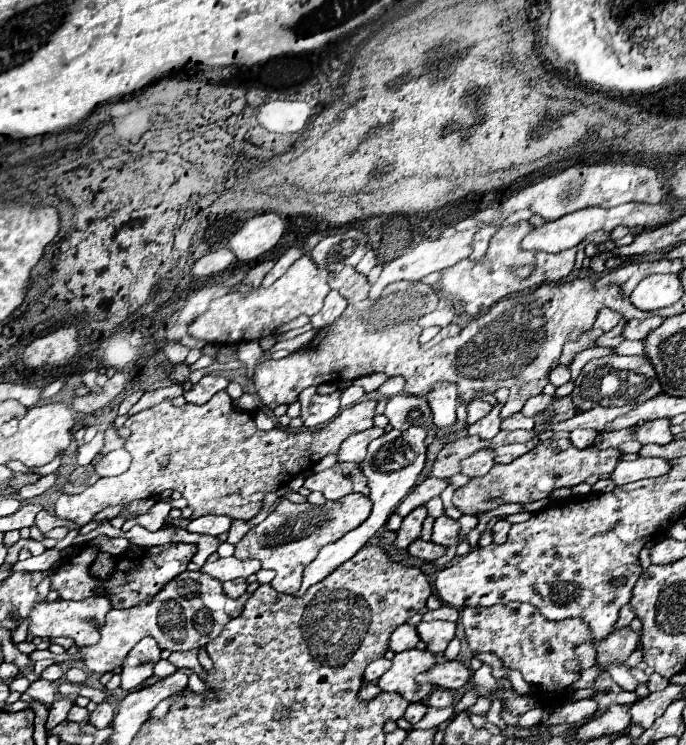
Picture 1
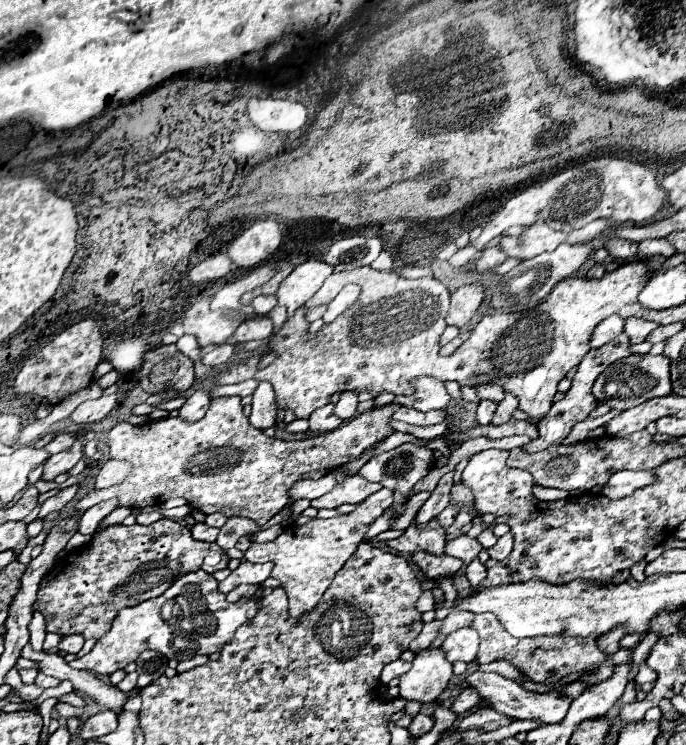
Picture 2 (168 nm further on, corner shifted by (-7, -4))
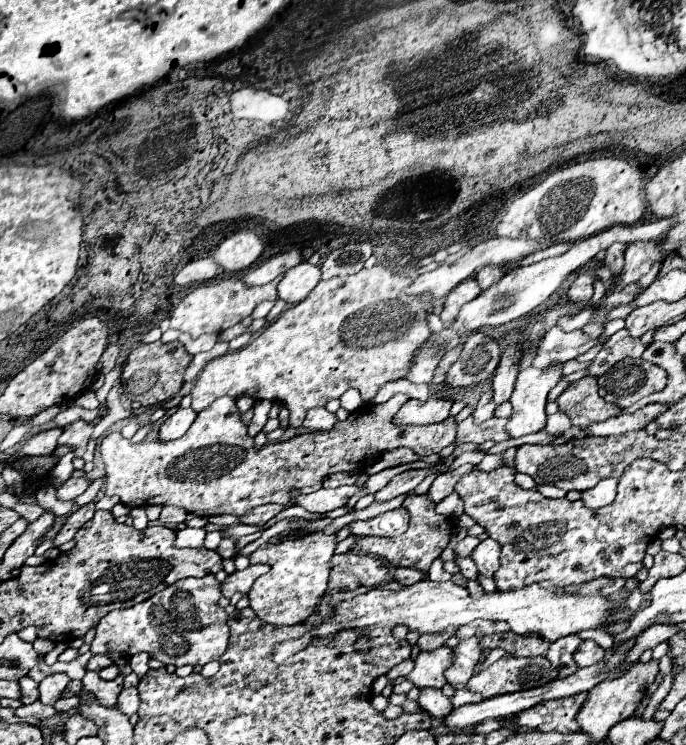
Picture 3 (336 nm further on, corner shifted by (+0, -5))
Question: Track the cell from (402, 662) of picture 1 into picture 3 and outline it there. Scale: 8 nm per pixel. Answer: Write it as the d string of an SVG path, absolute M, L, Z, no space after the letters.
M450 647L422 651L416 657L416 665L414 665L412 673L406 675L406 681L414 683L418 689L422 689L422 687L442 689L446 683L444 669L448 669L450 665L452 665L452 649Z

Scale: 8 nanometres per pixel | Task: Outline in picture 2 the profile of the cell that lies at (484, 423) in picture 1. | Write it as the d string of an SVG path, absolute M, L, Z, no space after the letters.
M505 392L505 398L497 404L497 412L495 412L493 424L505 424L511 418L511 414L513 414L515 408L517 408L517 398L513 394Z

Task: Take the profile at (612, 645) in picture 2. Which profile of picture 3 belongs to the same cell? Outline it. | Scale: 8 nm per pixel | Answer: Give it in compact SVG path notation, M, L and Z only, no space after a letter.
M582 641L582 645L578 647L574 659L578 663L578 667L588 667L588 665L594 665L598 661L602 661L606 655L606 649L602 649L598 643L594 641Z

